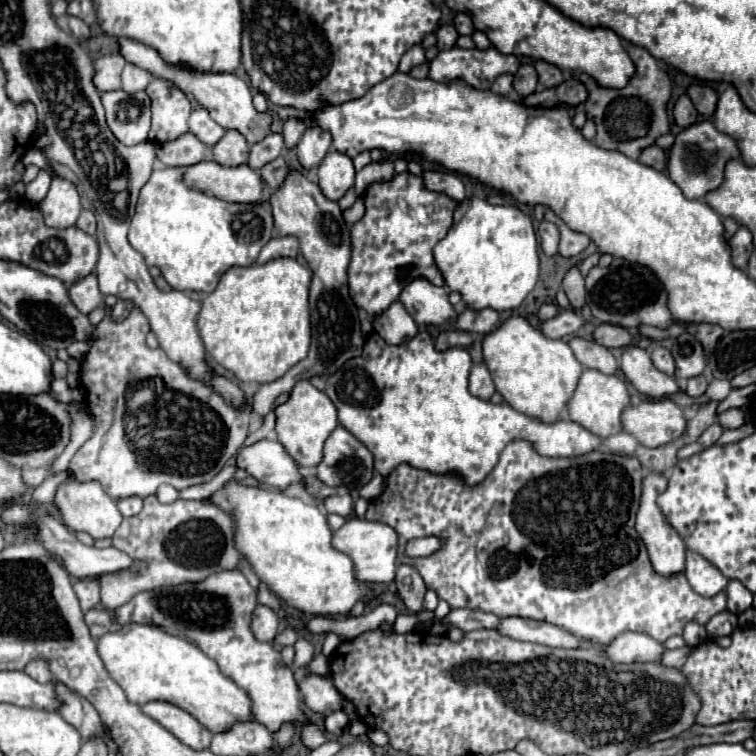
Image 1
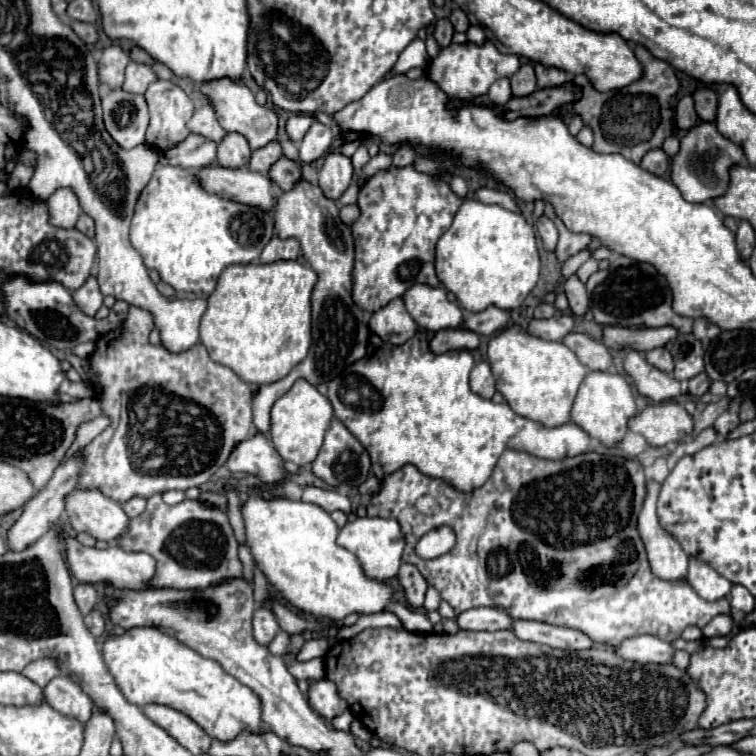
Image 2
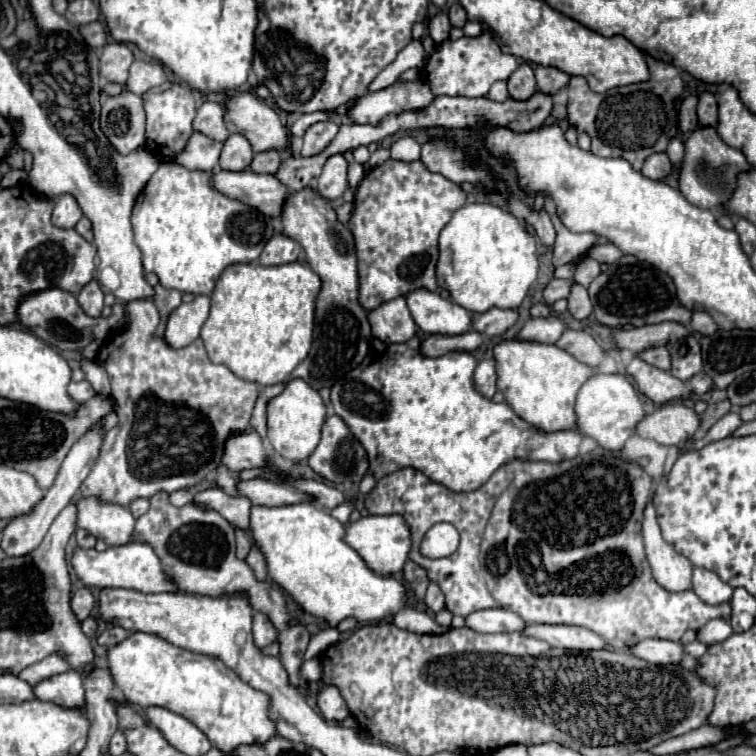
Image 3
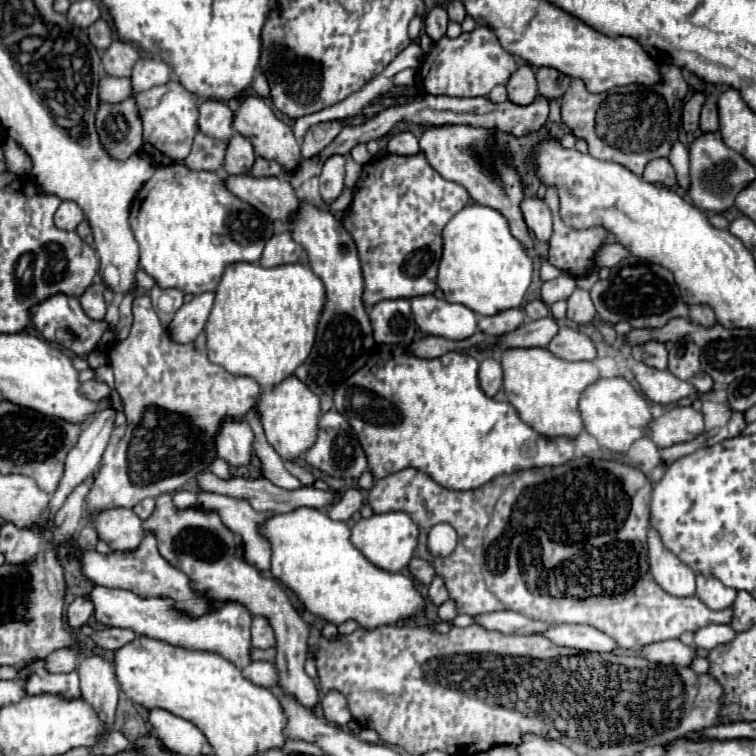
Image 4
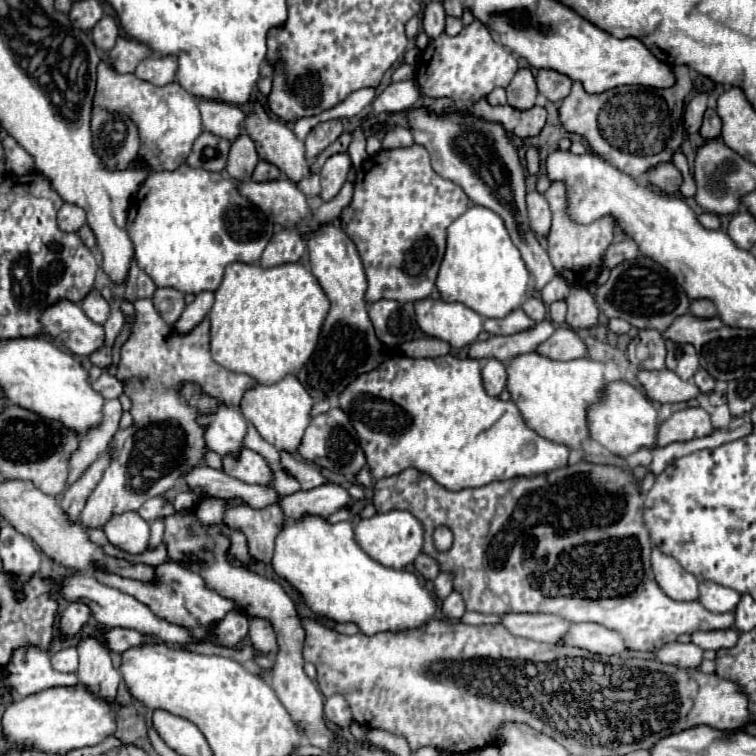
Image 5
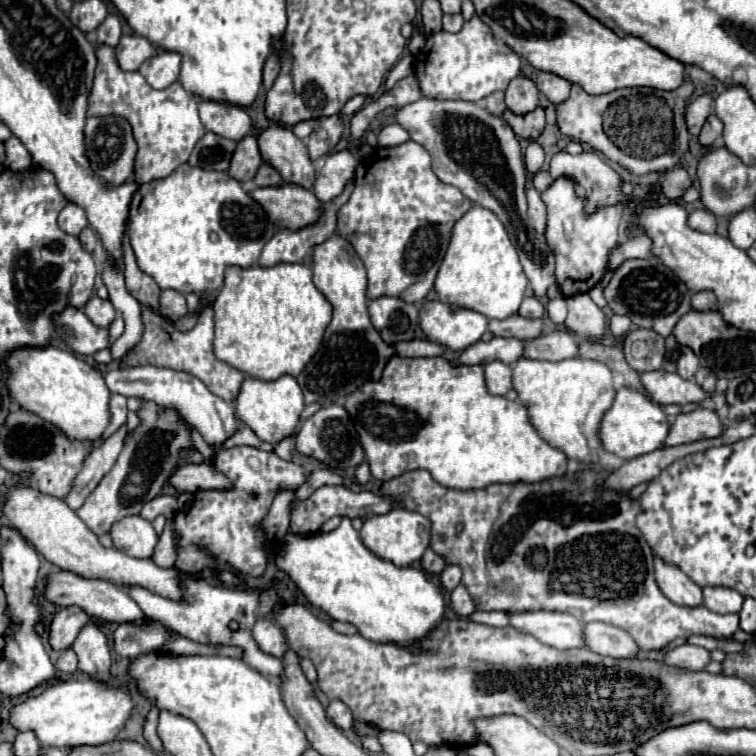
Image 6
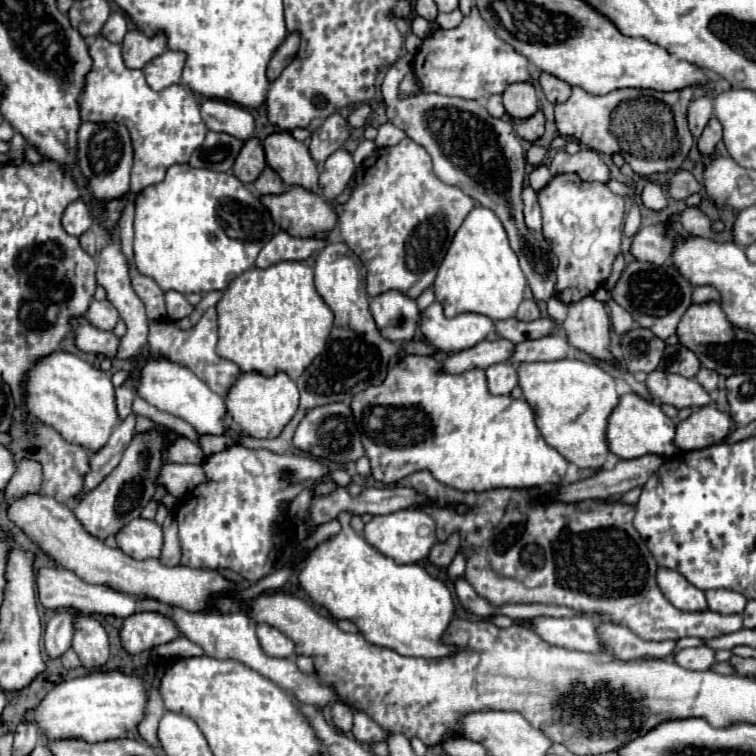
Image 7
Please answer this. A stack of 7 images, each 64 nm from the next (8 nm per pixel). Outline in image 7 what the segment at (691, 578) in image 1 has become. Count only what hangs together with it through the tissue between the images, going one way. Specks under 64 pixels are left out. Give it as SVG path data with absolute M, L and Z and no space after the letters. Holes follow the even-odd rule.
M706 590L708 610L718 614L742 614L746 598L734 590Z

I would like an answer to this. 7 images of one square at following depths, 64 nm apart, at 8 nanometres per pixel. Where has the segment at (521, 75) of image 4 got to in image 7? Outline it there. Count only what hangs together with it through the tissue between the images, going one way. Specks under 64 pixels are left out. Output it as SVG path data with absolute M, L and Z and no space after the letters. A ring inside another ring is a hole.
M516 82L504 90L504 108L510 118L530 118L538 110L536 90L530 82Z

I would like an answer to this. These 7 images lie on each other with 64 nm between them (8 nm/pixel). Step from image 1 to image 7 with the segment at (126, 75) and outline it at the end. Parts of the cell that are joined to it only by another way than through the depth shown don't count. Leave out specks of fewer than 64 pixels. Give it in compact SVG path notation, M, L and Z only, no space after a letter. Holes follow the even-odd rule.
M166 50L164 54L160 54L152 62L148 62L142 68L148 86L152 90L164 90L164 88L168 88L172 84L178 84L180 82L180 76L182 76L184 60L186 60L186 54L184 52Z

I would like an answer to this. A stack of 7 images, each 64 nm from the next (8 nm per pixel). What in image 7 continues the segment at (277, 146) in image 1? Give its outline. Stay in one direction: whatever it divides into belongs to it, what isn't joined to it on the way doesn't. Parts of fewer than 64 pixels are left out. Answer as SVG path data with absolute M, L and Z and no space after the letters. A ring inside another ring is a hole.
M264 168L262 174L254 182L256 194L282 194L286 190L284 182L278 178L278 174L272 168Z

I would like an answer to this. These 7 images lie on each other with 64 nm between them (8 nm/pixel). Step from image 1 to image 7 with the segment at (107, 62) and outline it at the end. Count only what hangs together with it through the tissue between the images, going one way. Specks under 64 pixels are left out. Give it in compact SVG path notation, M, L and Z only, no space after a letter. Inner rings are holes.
M132 30L122 40L122 58L130 68L144 68L146 62L160 56L166 50L166 38L148 38L140 30Z

